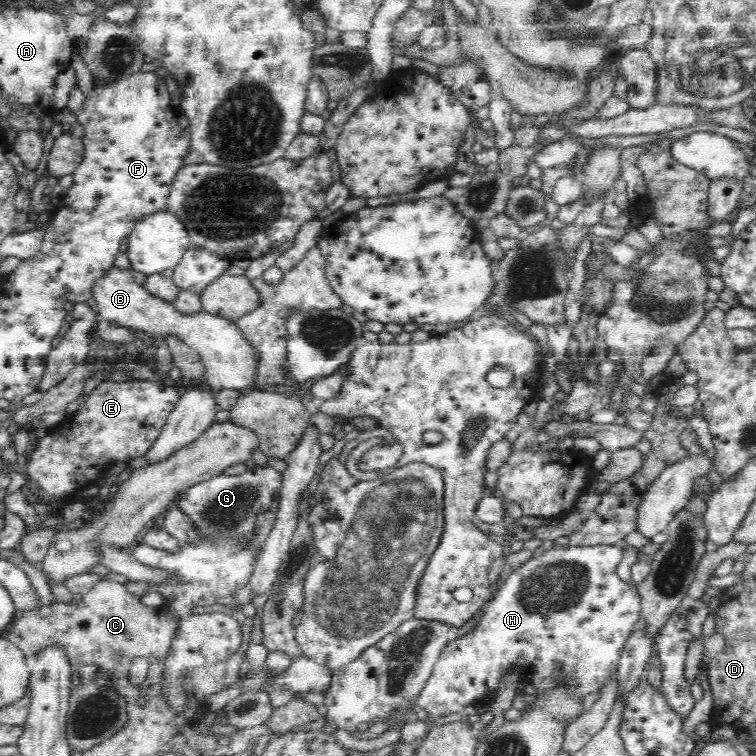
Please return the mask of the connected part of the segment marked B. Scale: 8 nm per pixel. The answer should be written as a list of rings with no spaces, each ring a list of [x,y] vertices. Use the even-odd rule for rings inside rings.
[[[117,268],[96,283],[92,296],[96,300],[100,318],[107,322],[118,322],[128,329],[144,332],[156,344],[162,344],[164,339],[176,337],[188,346],[196,348],[206,363],[204,384],[211,396],[217,396],[224,388],[240,391],[251,386],[255,356],[252,347],[242,338],[232,319],[202,309],[180,311],[171,300],[158,296],[144,285],[138,284],[130,271]]]

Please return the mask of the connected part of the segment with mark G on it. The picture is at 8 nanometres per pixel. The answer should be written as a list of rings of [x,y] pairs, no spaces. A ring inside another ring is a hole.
[[[255,467],[240,475],[222,473],[212,480],[195,484],[179,495],[175,505],[196,521],[194,525],[198,525],[206,533],[206,542],[198,542],[194,546],[184,544],[182,550],[173,556],[146,543],[136,541],[131,546],[134,557],[142,564],[172,570],[184,581],[182,586],[156,586],[164,595],[165,602],[172,605],[178,614],[208,609],[219,597],[229,596],[229,592],[238,583],[250,580],[254,556],[251,556],[251,552],[243,550],[239,542],[242,535],[254,529],[256,514],[269,508],[273,497],[282,486],[280,479],[280,473],[274,468]],[[170,596],[174,596],[172,602]]]

